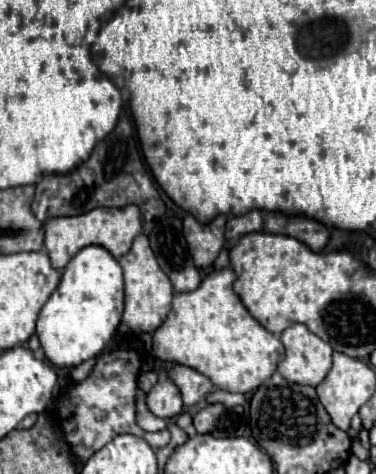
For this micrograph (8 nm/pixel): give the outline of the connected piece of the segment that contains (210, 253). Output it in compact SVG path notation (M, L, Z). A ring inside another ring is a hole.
M191 214L183 218L183 234L187 238L187 246L197 268L211 268L213 260L223 248L223 232L225 216L217 216L207 224L197 222Z

